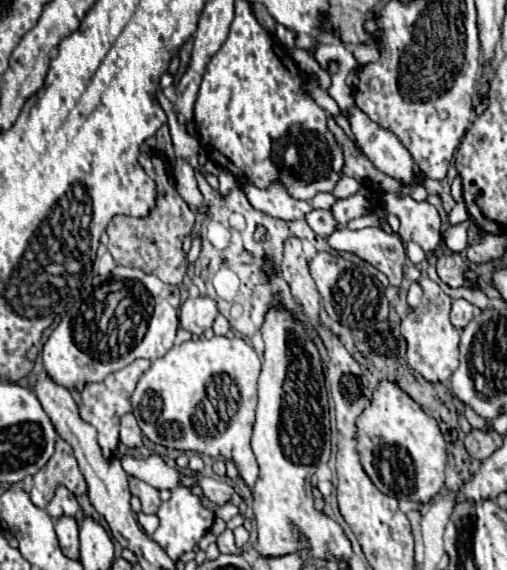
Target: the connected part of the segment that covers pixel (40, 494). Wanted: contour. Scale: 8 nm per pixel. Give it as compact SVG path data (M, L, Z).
M62 439L56 441L56 451L46 467L42 467L42 471L34 475L34 487L30 491L32 503L40 509L46 509L60 485L68 487L74 495L82 495L88 491L86 479L82 477L80 467L74 459L74 451Z

